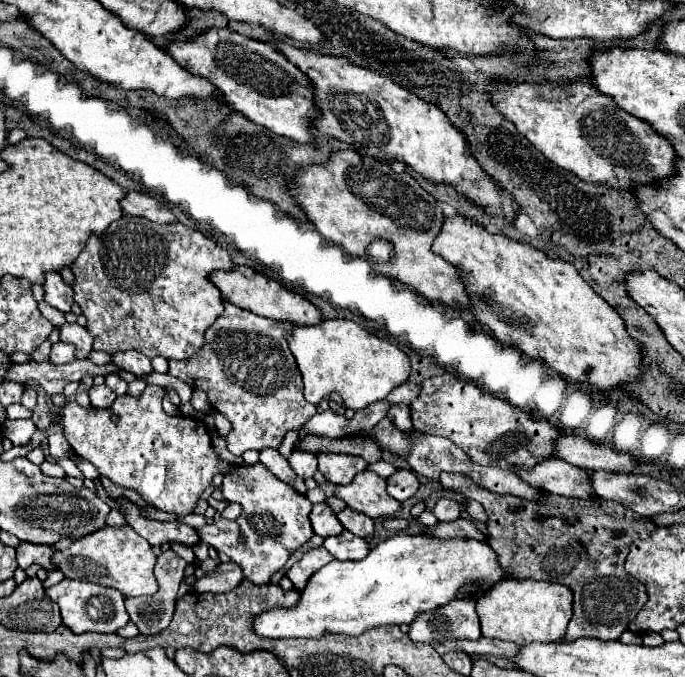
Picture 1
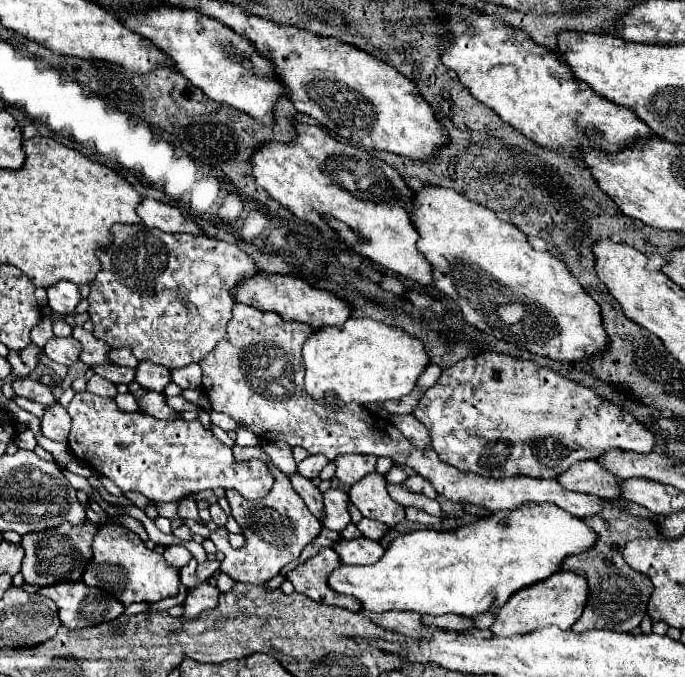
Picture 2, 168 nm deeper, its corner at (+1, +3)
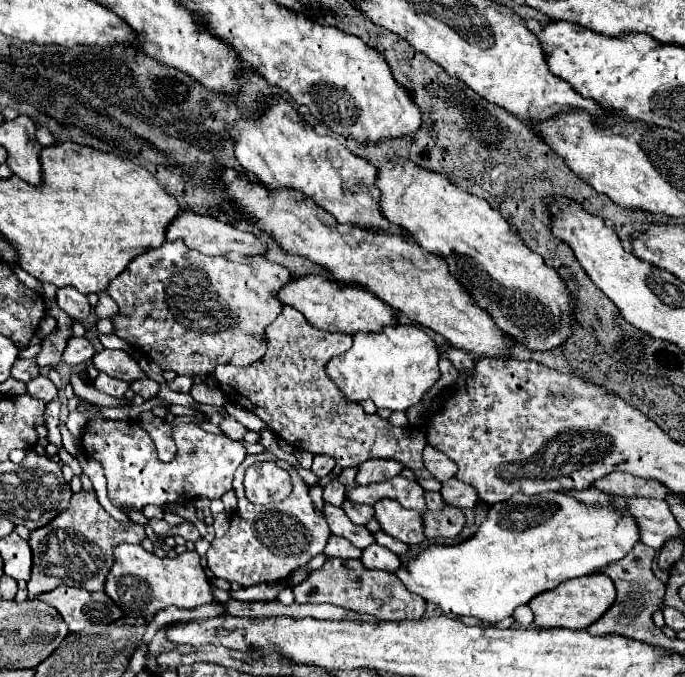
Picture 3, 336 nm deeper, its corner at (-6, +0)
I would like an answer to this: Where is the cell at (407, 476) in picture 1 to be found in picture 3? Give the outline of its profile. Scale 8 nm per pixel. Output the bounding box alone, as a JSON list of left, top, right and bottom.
[441,478,477,510]

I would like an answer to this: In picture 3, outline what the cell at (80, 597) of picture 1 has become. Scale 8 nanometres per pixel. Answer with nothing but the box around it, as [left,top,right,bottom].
[37,586,123,632]

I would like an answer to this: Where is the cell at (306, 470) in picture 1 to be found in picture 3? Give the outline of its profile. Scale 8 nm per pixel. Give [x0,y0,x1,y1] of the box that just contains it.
[311,456,335,478]

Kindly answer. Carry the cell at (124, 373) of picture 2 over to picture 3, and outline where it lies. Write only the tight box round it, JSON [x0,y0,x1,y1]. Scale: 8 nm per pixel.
[129,378,159,400]

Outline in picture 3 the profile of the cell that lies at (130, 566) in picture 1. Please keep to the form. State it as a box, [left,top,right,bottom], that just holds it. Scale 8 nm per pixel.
[105,544,213,618]

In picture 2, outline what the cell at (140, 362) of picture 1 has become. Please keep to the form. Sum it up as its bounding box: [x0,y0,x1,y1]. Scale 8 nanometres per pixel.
[136,361,170,393]

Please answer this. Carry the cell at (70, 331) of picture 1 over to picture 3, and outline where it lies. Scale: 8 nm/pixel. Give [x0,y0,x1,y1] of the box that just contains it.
[93,350,143,382]

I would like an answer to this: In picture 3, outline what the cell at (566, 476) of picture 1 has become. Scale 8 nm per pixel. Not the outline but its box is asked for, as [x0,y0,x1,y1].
[593,472,669,500]

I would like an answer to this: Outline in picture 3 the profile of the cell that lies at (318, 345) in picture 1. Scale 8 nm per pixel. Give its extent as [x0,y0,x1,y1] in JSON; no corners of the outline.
[325,324,439,410]

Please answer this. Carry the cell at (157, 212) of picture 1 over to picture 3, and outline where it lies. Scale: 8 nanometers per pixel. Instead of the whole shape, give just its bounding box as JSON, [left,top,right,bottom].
[167,210,265,264]

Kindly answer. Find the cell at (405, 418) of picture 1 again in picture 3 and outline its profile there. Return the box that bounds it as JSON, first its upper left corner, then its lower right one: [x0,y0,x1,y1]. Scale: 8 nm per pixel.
[423,446,455,482]

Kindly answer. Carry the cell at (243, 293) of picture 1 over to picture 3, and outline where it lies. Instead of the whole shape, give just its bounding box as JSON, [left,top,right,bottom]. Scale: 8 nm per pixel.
[277,276,395,334]

